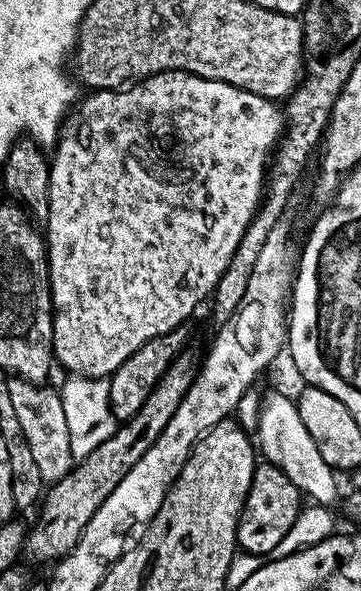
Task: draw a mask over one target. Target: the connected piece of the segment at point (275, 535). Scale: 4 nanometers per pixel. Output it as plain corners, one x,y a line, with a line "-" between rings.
258,464
253,472
251,487
247,491
245,506
241,509
241,518
237,520
237,543
240,552
254,555
272,554
279,547
279,543
283,543
287,534
292,533
302,508
303,494
291,479
277,466

